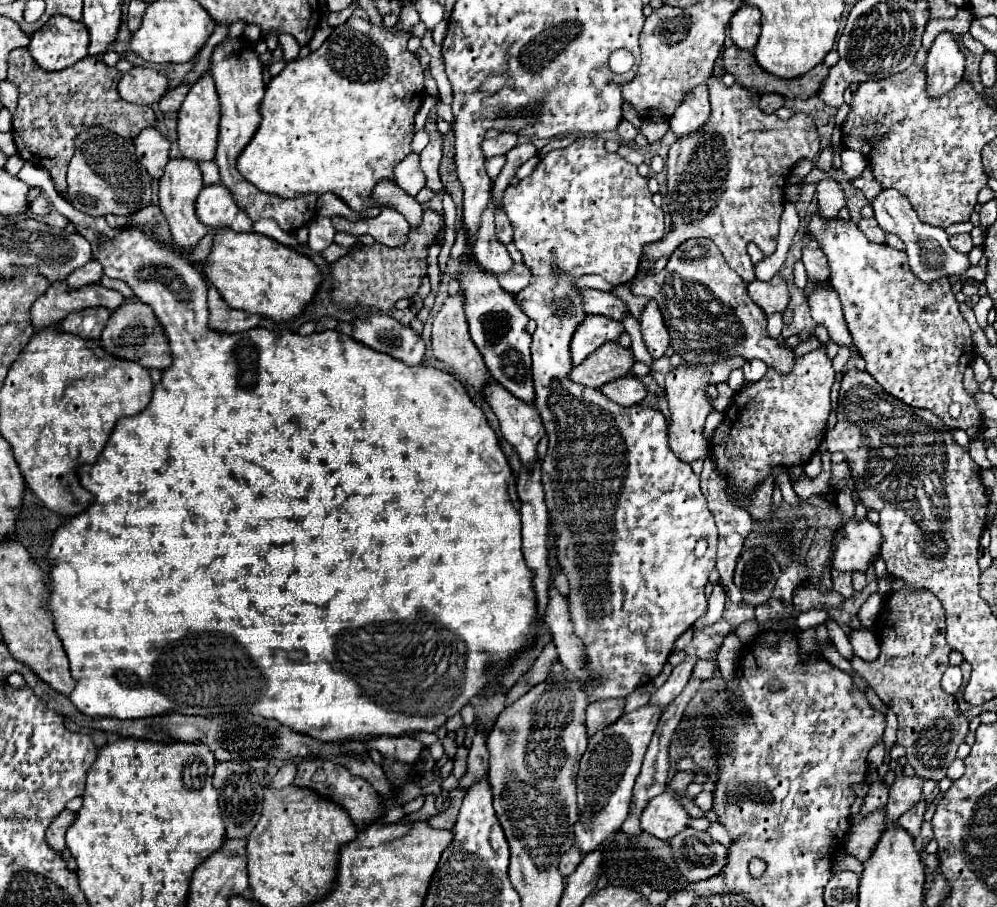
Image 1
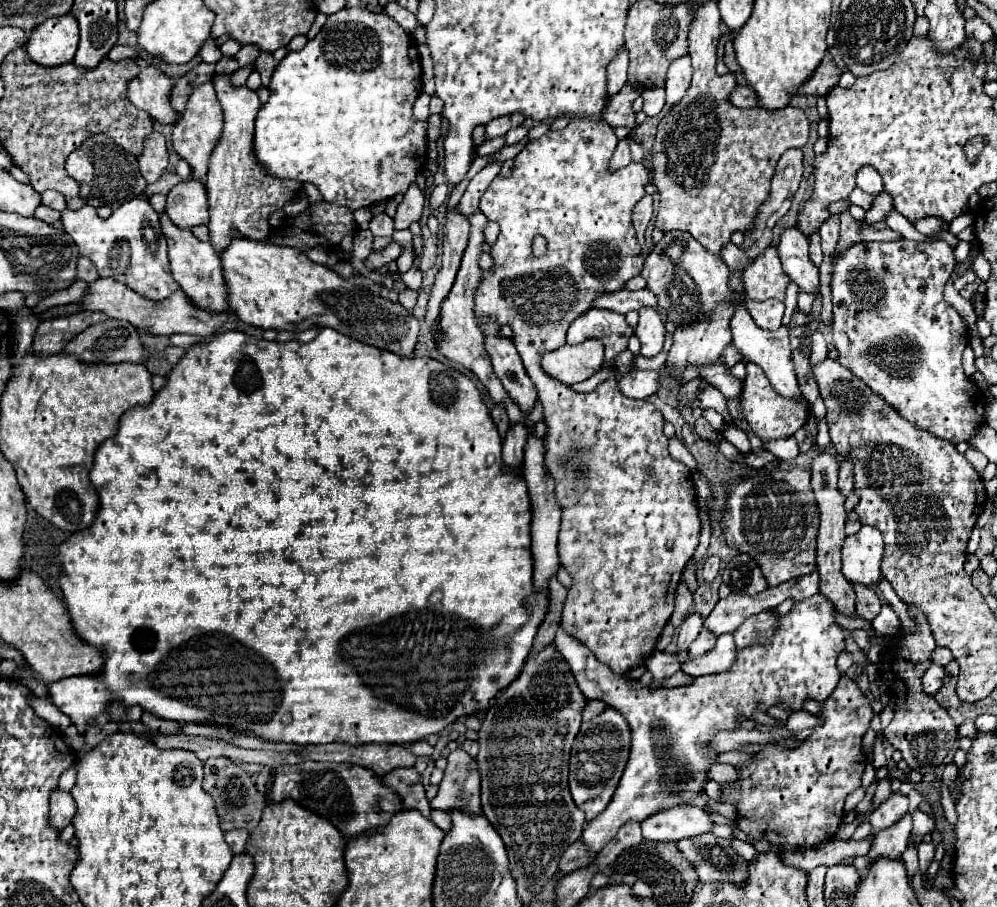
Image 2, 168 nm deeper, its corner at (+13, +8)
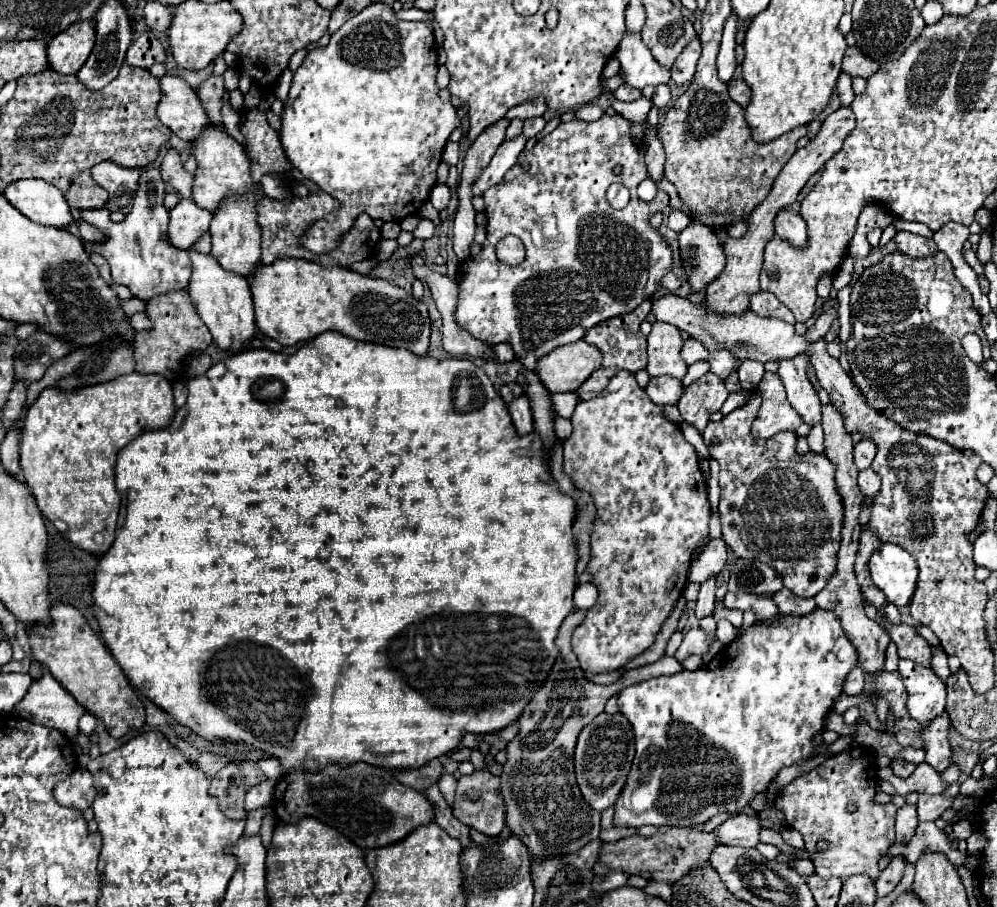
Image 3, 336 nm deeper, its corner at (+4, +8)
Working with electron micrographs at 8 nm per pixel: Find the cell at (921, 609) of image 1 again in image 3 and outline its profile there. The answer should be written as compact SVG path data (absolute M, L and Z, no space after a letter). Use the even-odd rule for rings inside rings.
M943 713L939 719L933 719L923 729L923 743L925 743L925 751L927 751L925 761L937 773L943 773L953 763L953 749L949 745L947 733L949 733L949 715L947 713Z

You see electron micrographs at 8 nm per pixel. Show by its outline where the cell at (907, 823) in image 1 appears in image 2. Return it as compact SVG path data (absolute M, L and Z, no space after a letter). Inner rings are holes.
M906 813L902 819L898 819L898 823L894 823L894 827L888 827L886 831L878 831L868 853L870 861L876 861L878 857L898 859L908 845L910 829L912 829L912 815Z

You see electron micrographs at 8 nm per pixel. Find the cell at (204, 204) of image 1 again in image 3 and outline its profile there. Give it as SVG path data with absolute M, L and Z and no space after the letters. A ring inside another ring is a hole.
M181 199L169 213L167 239L177 249L189 249L203 233L209 231L211 213L197 207L193 199Z

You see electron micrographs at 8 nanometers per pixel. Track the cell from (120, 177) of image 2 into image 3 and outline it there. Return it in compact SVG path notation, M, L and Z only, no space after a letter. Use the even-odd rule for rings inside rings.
M103 161L93 167L93 179L109 193L109 211L131 211L141 171L143 169L123 169L111 161Z

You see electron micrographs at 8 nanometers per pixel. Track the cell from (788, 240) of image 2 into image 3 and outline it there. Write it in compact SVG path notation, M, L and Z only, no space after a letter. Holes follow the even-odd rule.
M787 209L775 215L775 233L781 239L787 239L793 247L803 247L807 243L807 225L801 215L791 213Z

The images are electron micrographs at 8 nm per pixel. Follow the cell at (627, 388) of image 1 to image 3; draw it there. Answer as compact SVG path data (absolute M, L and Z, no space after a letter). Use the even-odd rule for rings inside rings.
M655 377L649 381L645 393L655 405L677 405L683 395L683 383L675 377Z

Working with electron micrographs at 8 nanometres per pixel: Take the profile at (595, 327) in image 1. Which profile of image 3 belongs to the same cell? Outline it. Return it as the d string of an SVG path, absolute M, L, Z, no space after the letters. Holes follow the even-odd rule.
M651 301L639 305L639 309L635 309L635 311L629 313L629 315L619 315L619 317L615 317L615 319L609 319L609 321L605 321L605 323L599 323L599 325L595 325L593 329L587 331L585 341L601 351L603 361L601 361L601 367L577 389L579 401L587 401L587 399L591 399L591 397L597 397L597 395L603 391L603 387L607 385L607 381L609 381L617 371L627 369L627 371L637 373L637 371L641 371L641 369L647 367L647 337L639 331L639 325L645 321L645 317L647 317L649 311L651 311Z

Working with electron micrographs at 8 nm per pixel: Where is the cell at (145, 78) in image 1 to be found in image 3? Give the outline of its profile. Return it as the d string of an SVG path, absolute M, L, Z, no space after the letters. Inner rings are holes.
M165 75L161 81L161 103L157 107L159 121L169 127L179 139L195 143L203 127L211 125L195 89L191 89L181 77Z

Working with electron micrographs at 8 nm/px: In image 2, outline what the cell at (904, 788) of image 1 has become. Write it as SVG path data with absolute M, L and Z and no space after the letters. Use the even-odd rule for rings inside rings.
M892 793L872 815L870 815L870 825L874 831L886 829L892 823L896 823L904 813L908 811L908 797L902 793Z

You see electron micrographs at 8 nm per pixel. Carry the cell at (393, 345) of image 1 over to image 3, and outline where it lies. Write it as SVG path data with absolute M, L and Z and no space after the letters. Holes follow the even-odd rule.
M277 259L271 265L261 265L249 281L259 331L285 347L325 331L339 331L357 341L403 347L415 355L427 353L431 323L425 303L389 281L303 259Z

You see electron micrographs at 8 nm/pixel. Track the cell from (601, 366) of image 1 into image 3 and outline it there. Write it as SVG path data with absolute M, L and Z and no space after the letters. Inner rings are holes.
M575 341L565 347L557 347L539 359L535 373L545 389L555 393L569 393L581 387L581 383L601 365L599 349L589 343Z

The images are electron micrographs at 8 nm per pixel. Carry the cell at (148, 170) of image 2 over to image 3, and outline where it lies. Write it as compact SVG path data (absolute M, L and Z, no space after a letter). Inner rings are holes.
M171 149L163 161L161 161L161 177L167 185L171 185L181 197L189 199L191 197L191 187L193 187L193 175L183 169L181 157L175 149Z

